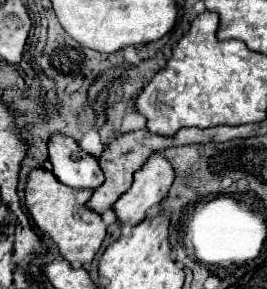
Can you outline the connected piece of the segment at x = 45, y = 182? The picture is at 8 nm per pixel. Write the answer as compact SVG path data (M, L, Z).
M43 167L31 169L25 183L25 205L37 229L57 245L63 259L79 261L81 265L91 263L105 239L105 223L101 221L101 215L85 207L85 201L91 195L93 189L69 189L67 185L61 185L53 173Z

